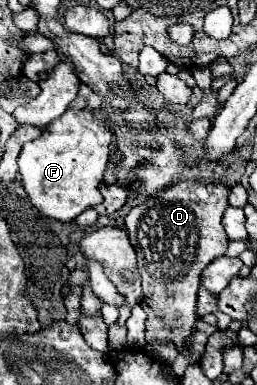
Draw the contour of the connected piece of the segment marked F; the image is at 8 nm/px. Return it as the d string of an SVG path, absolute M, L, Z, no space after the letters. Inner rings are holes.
M69 108L61 118L43 128L37 140L23 146L19 154L19 174L25 192L33 206L61 222L75 220L83 210L99 204L103 196L99 194L99 184L103 180L103 170L111 156L111 130L101 122L95 110Z

